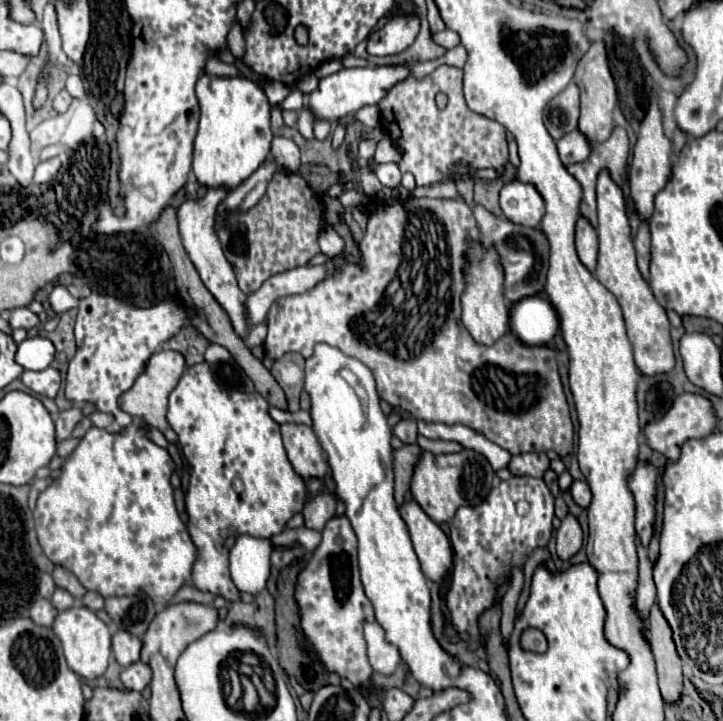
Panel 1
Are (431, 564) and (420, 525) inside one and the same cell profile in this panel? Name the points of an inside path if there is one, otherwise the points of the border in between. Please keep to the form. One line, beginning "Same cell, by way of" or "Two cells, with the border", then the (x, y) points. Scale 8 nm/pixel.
Same cell, by way of (426, 558)

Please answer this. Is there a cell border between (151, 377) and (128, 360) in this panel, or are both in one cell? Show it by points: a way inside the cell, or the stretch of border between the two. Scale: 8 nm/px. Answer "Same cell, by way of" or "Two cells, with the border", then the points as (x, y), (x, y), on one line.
Two cells, with the border (134, 420), (132, 416), (120, 408), (120, 396), (133, 387), (137, 377), (145, 371), (149, 359), (157, 351), (162, 350)

